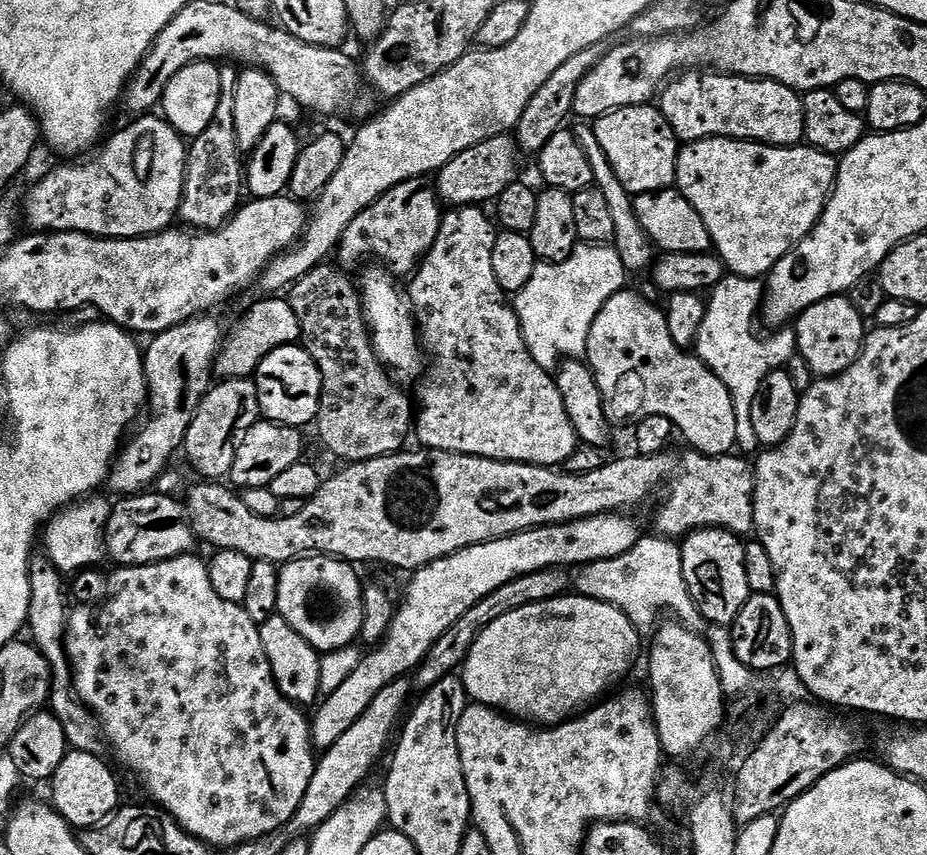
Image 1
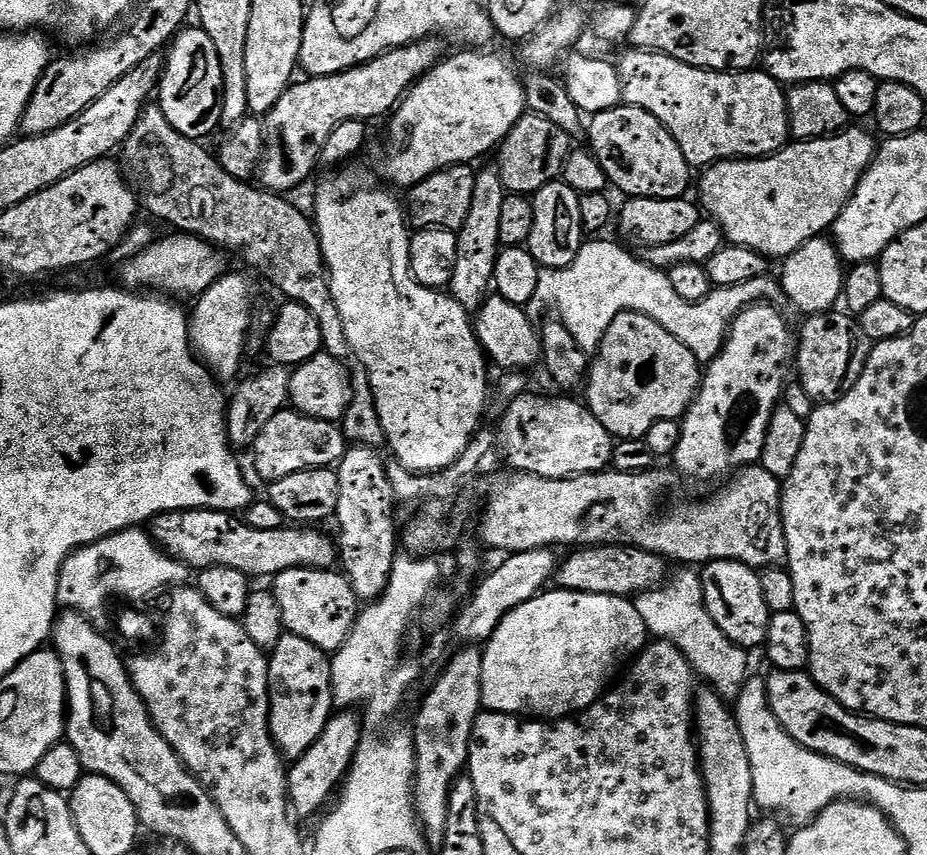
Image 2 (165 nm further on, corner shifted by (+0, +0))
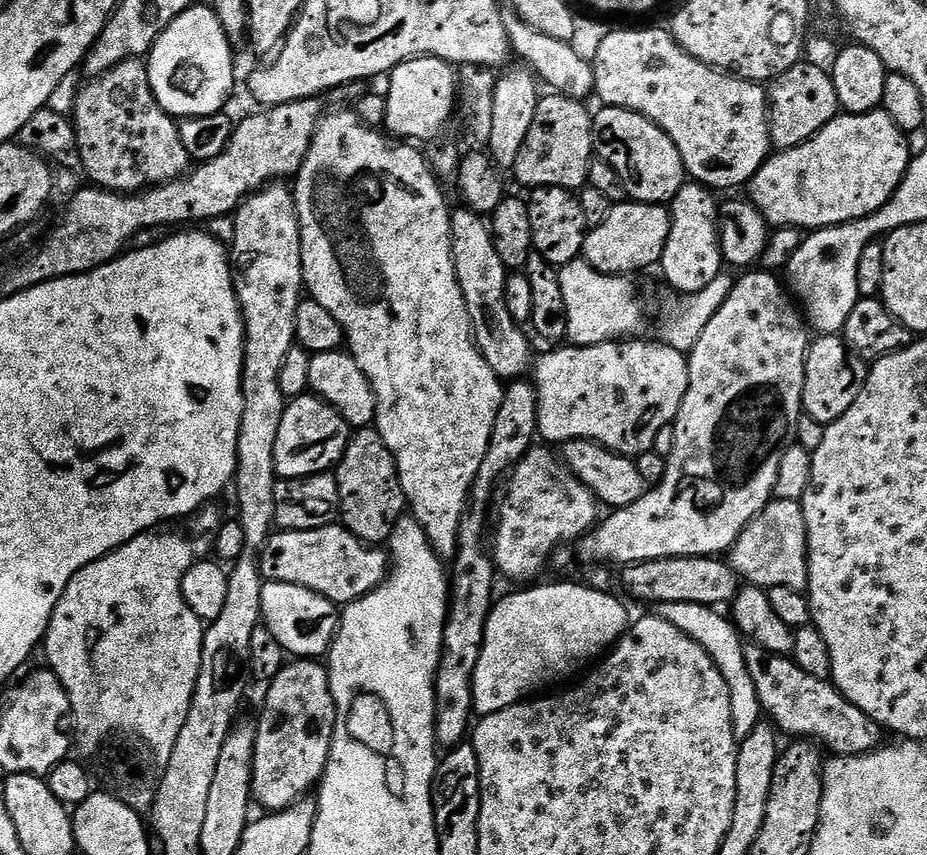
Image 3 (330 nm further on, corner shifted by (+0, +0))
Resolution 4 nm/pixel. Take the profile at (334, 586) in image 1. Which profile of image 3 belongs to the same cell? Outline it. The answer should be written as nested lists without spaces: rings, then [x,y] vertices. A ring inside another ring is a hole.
[[[286,582],[265,583],[262,590],[262,624],[278,638],[292,658],[324,658],[333,647],[340,626],[337,605],[322,594]]]

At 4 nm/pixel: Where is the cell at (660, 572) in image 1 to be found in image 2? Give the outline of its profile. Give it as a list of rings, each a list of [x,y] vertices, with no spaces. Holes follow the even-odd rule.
[[[680,568],[657,589],[641,593],[635,599],[636,609],[643,625],[655,639],[664,639],[675,645],[691,662],[693,671],[708,680],[709,685],[725,698],[734,698],[740,692],[748,672],[749,653],[730,642],[705,608],[699,573],[690,568]]]

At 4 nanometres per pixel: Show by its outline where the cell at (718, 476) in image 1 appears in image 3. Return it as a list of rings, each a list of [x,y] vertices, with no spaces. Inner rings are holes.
[[[773,499],[744,527],[726,559],[741,581],[765,590],[786,586],[795,592],[808,591],[808,535],[806,518],[798,500]]]

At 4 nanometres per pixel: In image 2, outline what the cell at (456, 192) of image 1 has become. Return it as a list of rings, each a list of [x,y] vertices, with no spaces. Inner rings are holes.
[[[525,114],[510,130],[508,137],[499,144],[495,153],[497,156],[494,166],[500,171],[505,193],[528,196],[535,194],[551,180],[561,179],[566,158],[571,154],[573,147],[573,137],[568,136],[566,130],[561,130],[554,126],[554,122],[541,116]]]

